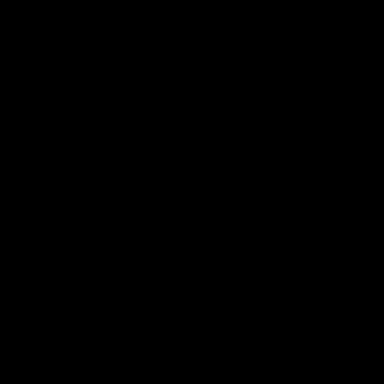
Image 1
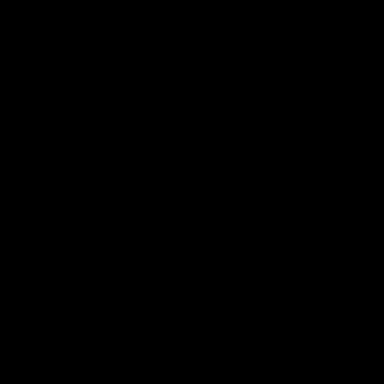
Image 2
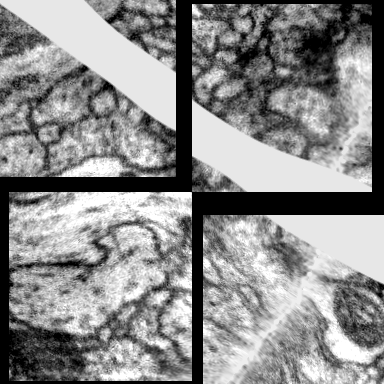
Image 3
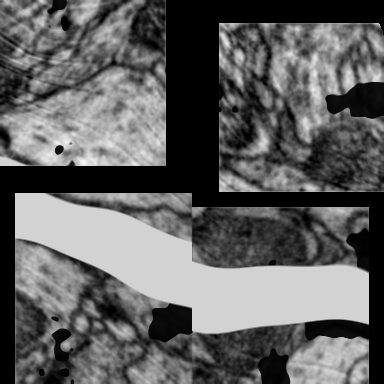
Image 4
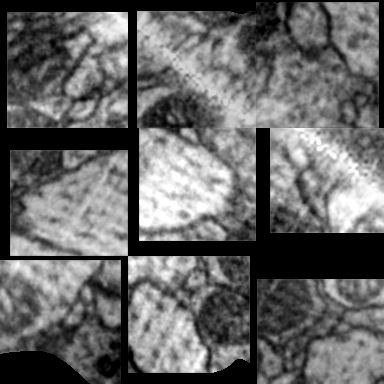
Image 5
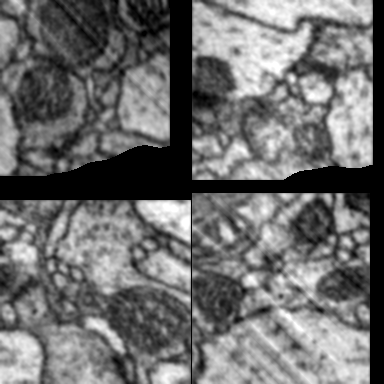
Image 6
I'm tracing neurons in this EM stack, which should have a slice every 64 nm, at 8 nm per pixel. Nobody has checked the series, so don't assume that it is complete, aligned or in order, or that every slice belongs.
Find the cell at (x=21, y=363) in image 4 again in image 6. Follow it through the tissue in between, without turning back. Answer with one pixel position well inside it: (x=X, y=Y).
(x=210, y=145)

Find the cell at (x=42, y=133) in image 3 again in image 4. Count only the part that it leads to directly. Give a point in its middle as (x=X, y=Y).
(x=64, y=55)

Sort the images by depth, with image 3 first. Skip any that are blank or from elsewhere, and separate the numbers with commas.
3, 6, 5, 4

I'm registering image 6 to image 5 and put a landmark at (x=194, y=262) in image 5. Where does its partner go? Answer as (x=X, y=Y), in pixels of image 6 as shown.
(x=16, y=40)

